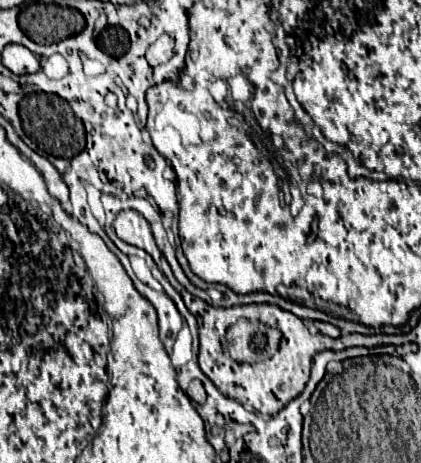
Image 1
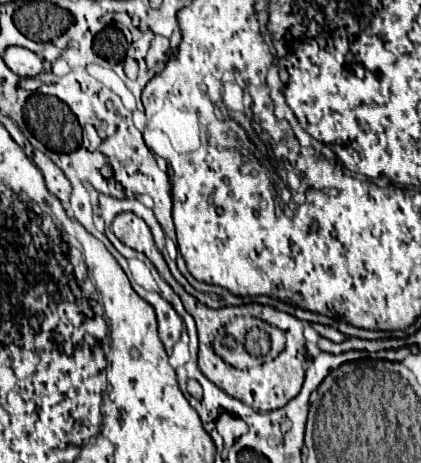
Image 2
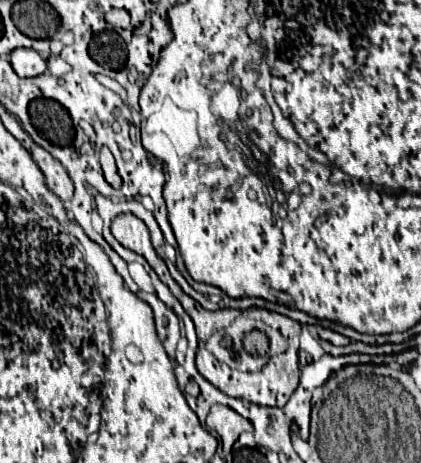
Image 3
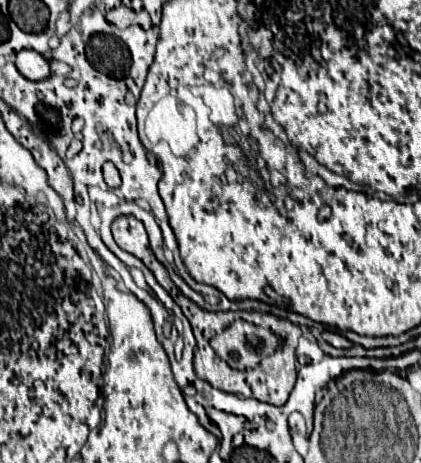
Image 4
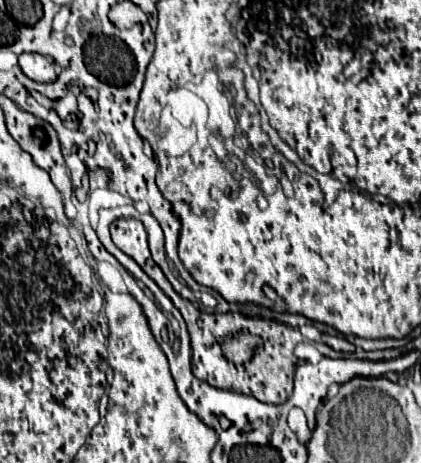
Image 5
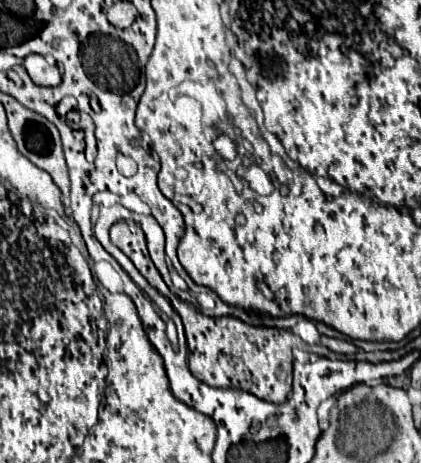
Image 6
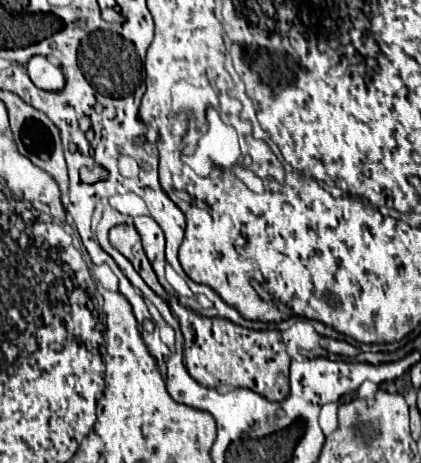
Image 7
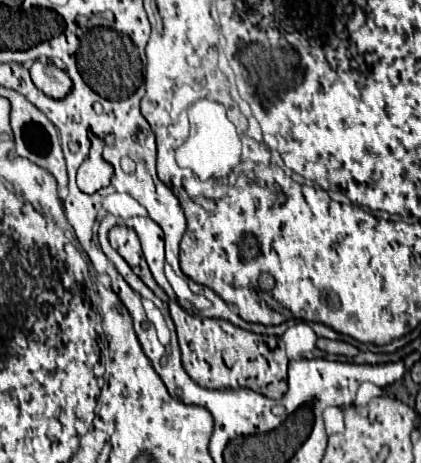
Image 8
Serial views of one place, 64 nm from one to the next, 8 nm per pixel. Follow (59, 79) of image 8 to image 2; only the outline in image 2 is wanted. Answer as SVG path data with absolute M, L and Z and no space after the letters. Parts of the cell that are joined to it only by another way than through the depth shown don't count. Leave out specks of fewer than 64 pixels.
M10 46L10 48L6 48L2 58L4 58L6 66L18 76L30 78L30 76L36 76L42 72L42 60L34 52L30 52L28 48Z

